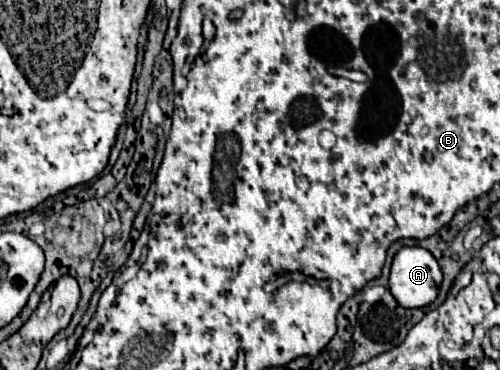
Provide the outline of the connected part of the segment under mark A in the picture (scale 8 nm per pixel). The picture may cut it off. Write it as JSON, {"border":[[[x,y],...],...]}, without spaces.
{"border":[[[403,246],[391,264],[389,290],[403,308],[421,308],[437,298],[441,268],[421,246]]]}

